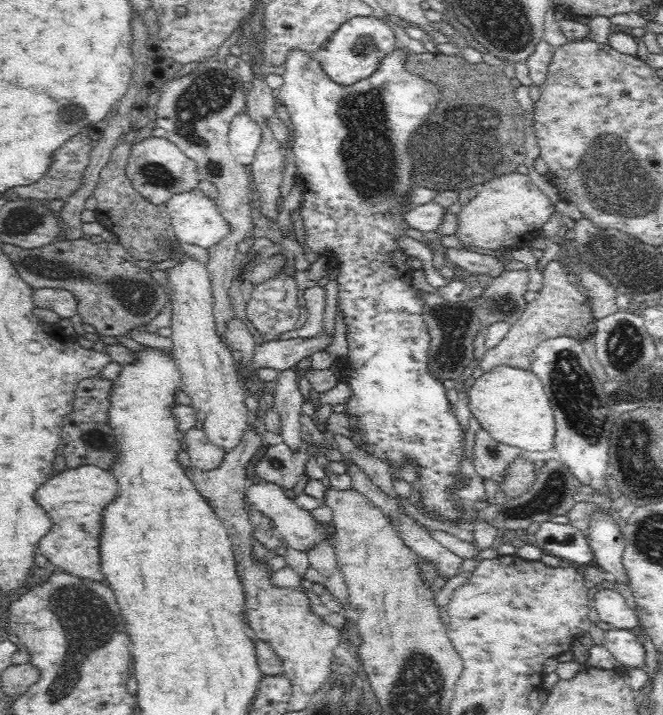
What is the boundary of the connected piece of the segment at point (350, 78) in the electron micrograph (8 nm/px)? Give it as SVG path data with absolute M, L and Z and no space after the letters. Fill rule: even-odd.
M373 14L354 16L343 21L338 30L318 50L311 52L311 58L318 63L319 70L326 74L330 82L348 86L370 76L370 72L374 72L374 68L378 66L378 60L383 52L390 49L394 43L394 32L384 21Z

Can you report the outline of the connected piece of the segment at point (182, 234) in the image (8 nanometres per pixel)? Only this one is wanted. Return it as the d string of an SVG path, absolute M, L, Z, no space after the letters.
M197 190L174 194L165 204L179 243L195 244L206 249L230 232L213 199Z

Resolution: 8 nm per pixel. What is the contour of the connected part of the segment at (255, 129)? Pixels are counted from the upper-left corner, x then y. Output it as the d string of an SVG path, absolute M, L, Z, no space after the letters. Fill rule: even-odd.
M244 112L236 114L229 122L228 143L229 154L240 164L248 165L254 160L254 150L260 144L261 129Z

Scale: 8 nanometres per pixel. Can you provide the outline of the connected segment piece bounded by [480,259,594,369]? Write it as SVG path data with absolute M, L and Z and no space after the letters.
M551 260L545 267L543 288L536 292L534 300L526 304L520 318L509 325L507 334L499 344L487 347L480 360L481 369L494 369L496 365L509 365L513 368L528 369L531 353L540 341L551 337L566 336L580 342L590 338L594 330L593 316L584 294L568 279L560 260Z

